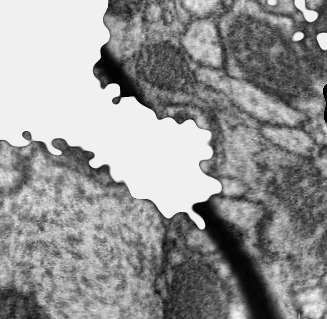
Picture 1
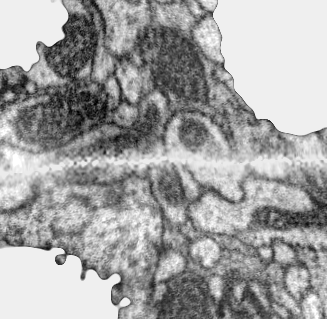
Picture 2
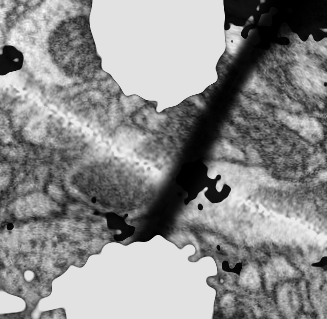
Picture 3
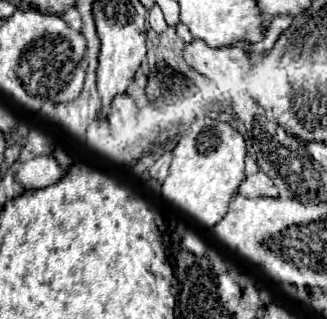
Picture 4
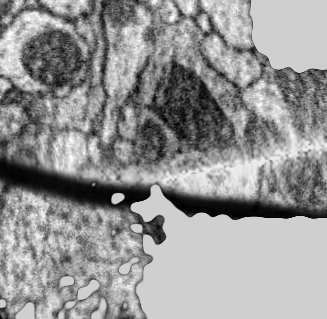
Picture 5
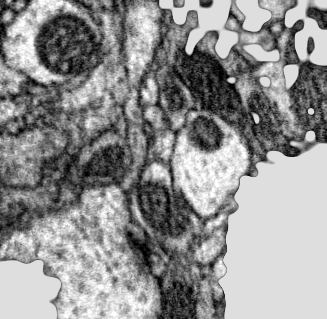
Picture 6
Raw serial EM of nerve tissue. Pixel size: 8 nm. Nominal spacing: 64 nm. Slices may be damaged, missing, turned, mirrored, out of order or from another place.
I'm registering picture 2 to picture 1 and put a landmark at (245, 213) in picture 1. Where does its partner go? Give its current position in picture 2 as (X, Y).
(285, 199)

